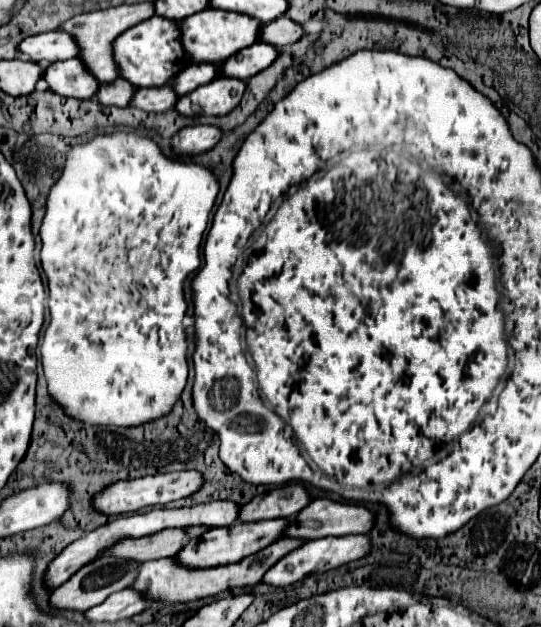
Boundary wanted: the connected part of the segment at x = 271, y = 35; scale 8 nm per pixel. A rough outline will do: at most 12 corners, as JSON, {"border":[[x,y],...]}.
{"border":[[285,18],[263,26],[259,40],[285,48],[305,30]]}

